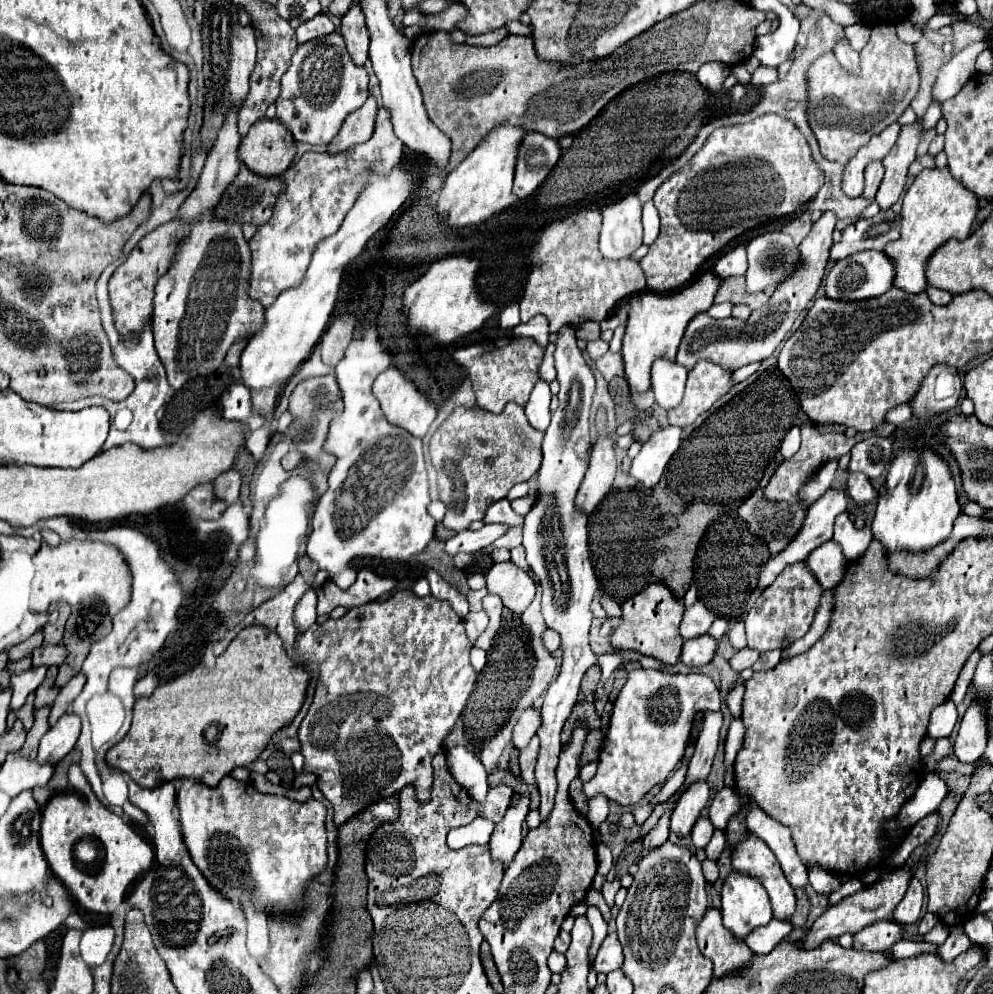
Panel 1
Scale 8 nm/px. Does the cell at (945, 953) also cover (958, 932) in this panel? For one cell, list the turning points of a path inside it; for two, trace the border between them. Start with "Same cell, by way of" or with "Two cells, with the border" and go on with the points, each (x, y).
Same cell, by way of (948, 943)

